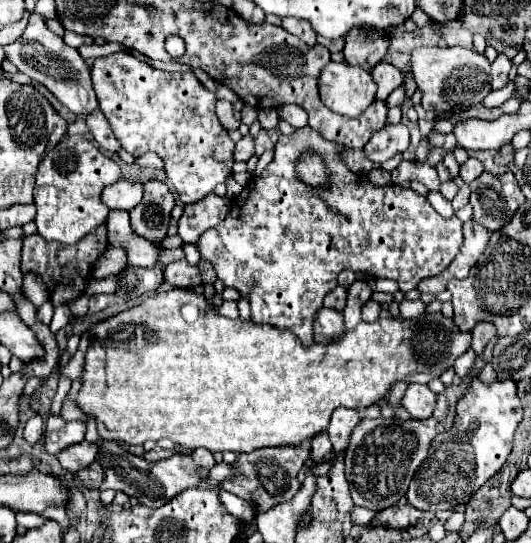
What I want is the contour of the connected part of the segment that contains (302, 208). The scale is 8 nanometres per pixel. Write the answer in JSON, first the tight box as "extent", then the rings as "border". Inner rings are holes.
{"extent":[197,126,463,346],"border":[[[311,126],[299,128],[291,136],[281,136],[275,144],[275,158],[263,174],[251,180],[251,184],[231,200],[231,214],[223,224],[207,230],[197,242],[201,258],[215,266],[217,278],[223,280],[225,286],[249,294],[253,322],[289,330],[307,346],[313,344],[313,314],[323,306],[323,298],[327,290],[333,290],[337,284],[337,274],[341,270],[351,268],[353,272],[363,272],[367,276],[395,280],[399,290],[407,294],[417,288],[419,282],[441,274],[463,246],[463,224],[457,216],[439,216],[427,198],[415,194],[411,188],[401,188],[397,184],[377,188],[365,176],[359,178],[357,174],[351,174],[343,162],[335,162],[335,150],[339,148],[343,146],[321,138]],[[305,152],[323,158],[329,172],[325,188],[307,186],[297,176],[297,164]]]}

